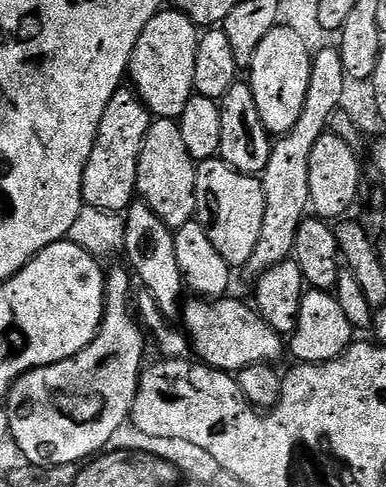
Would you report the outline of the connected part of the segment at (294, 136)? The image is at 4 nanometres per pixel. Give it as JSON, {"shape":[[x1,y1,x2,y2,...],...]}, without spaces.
{"shape":[[337,47,322,48,312,56,312,78,308,82,308,98,304,98,304,111,296,126,288,134,273,141,268,166,260,173,264,190,264,226,260,230,260,242,256,242,256,254,248,258,244,272,251,278,263,276,272,266,291,259,296,246,296,234,310,208,308,190,308,162,312,158,312,146,327,135,330,119,339,109,346,75,340,62]]}

